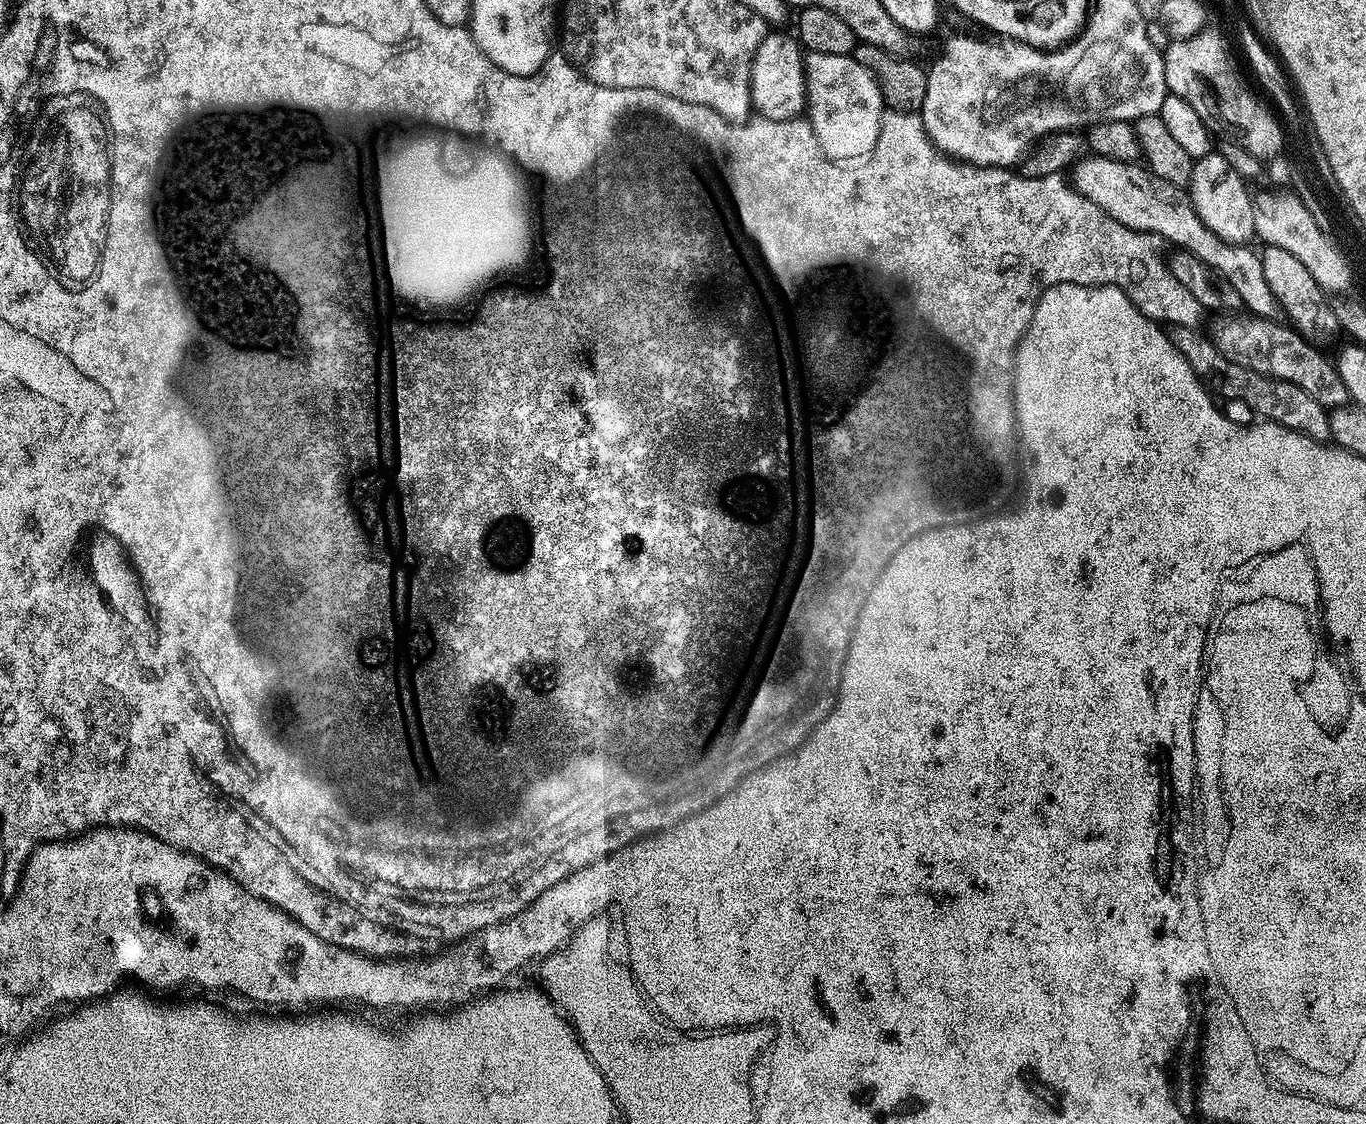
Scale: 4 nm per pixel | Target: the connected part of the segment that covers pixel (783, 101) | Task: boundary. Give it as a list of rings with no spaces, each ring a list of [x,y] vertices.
[[[772,30],[762,38],[752,63],[752,108],[766,120],[795,120],[805,111],[804,58],[802,45],[795,35]]]

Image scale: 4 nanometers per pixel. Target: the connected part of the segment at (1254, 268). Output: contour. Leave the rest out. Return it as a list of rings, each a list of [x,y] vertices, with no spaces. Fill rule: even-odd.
[[[1097,154],[1085,155],[1071,169],[1070,180],[1076,191],[1082,193],[1090,202],[1098,205],[1101,212],[1114,218],[1122,226],[1133,228],[1135,232],[1152,232],[1161,241],[1167,242],[1169,240],[1170,243],[1176,244],[1172,246],[1188,251],[1211,265],[1216,272],[1227,278],[1230,286],[1234,286],[1234,290],[1238,290],[1240,303],[1249,313],[1272,318],[1281,311],[1279,302],[1274,298],[1274,290],[1270,290],[1270,282],[1266,282],[1266,273],[1262,271],[1261,253],[1259,251],[1251,252],[1251,247],[1243,244],[1227,244],[1225,240],[1218,238],[1218,234],[1214,234],[1214,230],[1210,230],[1202,222],[1202,218],[1198,218],[1192,205],[1192,199],[1189,198],[1187,191],[1181,185],[1166,182],[1166,178],[1154,174],[1151,168],[1143,163],[1115,160]]]

